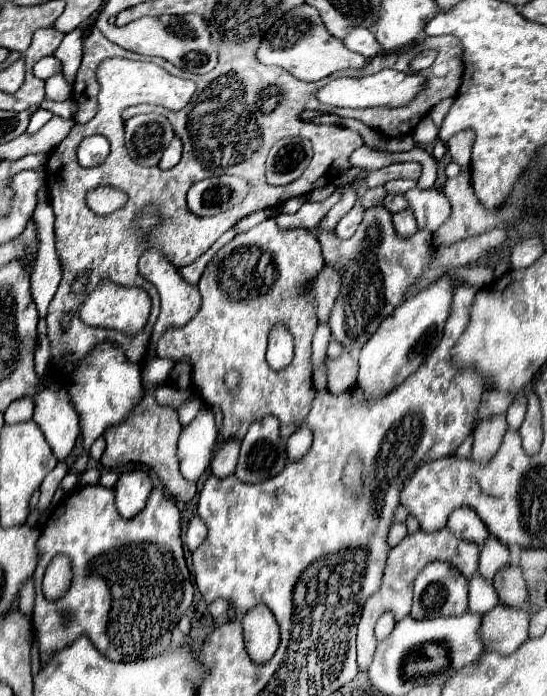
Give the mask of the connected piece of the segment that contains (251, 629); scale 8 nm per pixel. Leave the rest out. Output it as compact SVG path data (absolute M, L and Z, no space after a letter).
M258 605L242 617L242 627L250 659L254 663L270 661L280 643L280 631L274 613L266 605Z

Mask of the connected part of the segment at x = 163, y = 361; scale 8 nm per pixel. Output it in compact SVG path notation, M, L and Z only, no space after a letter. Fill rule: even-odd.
M154 357L150 363L146 363L141 369L142 383L153 385L166 382L172 367L174 367L172 359Z

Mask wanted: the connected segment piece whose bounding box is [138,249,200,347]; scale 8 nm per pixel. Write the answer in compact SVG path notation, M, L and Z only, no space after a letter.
M148 249L146 253L140 255L140 261L138 261L138 269L140 269L140 275L150 281L156 289L158 289L158 295L162 299L162 311L158 315L158 321L156 321L156 329L154 329L154 335L152 335L152 347L156 347L156 341L160 339L162 335L162 329L170 327L170 325L186 325L198 311L200 307L200 295L198 295L198 287L194 285L186 285L186 281L180 279L178 271L172 267L172 263L158 251L154 249Z

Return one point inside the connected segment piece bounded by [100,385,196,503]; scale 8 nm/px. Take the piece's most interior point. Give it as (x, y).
(149, 435)

